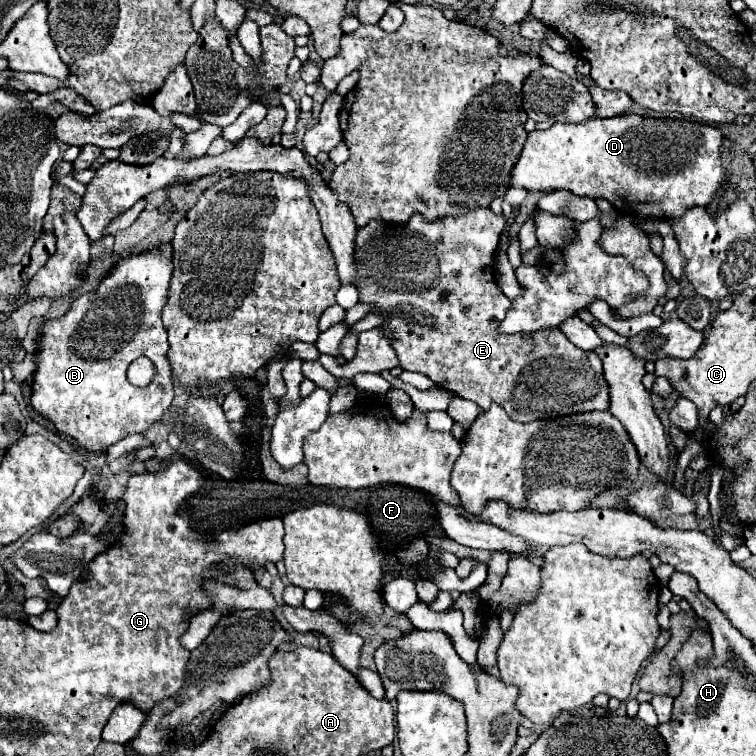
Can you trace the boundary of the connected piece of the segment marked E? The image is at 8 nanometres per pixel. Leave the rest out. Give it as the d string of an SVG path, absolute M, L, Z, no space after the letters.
M478 208L478 210L466 210L466 214L460 214L456 218L446 216L440 220L424 220L420 212L414 212L412 218L406 224L386 224L382 220L370 220L366 226L356 230L356 240L354 240L354 262L356 262L356 288L360 292L360 304L372 304L374 308L370 310L376 316L384 316L384 322L378 326L380 330L390 332L390 342L392 348L396 350L396 356L400 360L400 366L410 372L422 372L426 374L436 386L454 392L460 398L476 402L482 410L488 410L492 402L502 406L512 420L518 422L534 422L534 420L546 420L546 418L558 418L566 414L576 414L576 412L592 412L592 410L608 410L608 384L602 376L602 364L600 358L592 352L584 352L576 348L558 328L542 328L532 334L500 334L498 326L504 320L504 316L510 310L510 300L500 292L500 286L494 278L494 252L498 248L500 234L504 230L504 216L494 214L490 208Z

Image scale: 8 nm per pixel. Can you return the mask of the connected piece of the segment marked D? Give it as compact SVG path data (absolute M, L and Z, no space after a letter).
M624 114L614 118L596 118L588 124L554 124L548 130L534 130L510 172L510 186L528 192L568 190L576 196L606 198L616 210L642 214L646 218L678 218L686 208L708 206L716 190L724 182L720 166L722 134L718 128L690 122L682 118L644 118L638 114Z

